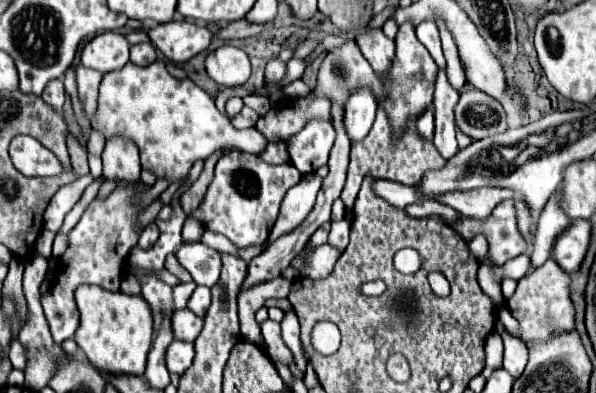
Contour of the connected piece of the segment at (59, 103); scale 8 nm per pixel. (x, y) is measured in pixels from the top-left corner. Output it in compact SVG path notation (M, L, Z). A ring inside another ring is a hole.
M52 80L48 86L46 86L46 92L42 94L42 100L46 104L50 104L56 112L62 112L62 106L64 106L64 84L60 80Z

